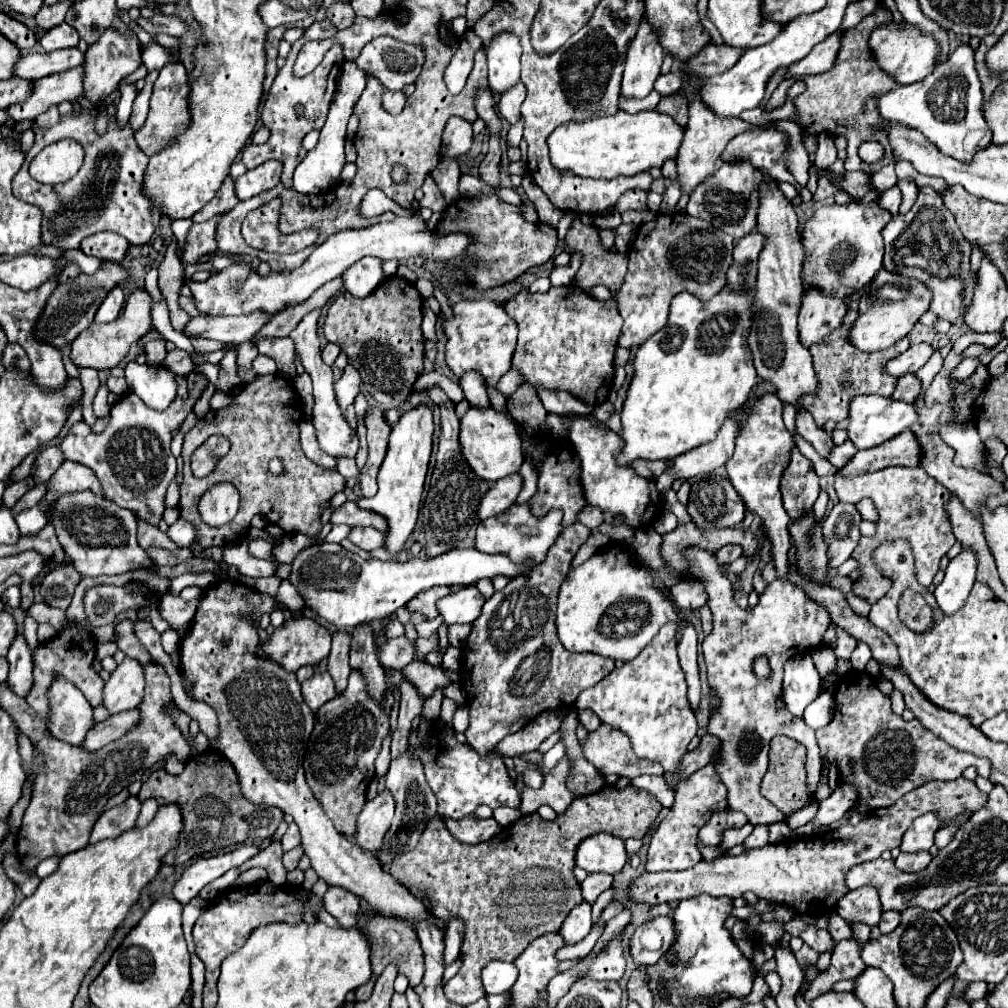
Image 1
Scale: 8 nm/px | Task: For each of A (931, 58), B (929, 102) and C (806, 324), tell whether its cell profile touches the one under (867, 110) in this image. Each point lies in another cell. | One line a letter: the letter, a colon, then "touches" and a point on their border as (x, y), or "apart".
A: touches (873, 56)
B: touches (877, 106)
C: apart

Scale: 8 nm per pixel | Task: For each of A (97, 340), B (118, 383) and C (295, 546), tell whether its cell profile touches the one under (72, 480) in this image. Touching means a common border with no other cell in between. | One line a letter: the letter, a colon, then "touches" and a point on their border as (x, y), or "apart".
A: apart
B: apart
C: apart

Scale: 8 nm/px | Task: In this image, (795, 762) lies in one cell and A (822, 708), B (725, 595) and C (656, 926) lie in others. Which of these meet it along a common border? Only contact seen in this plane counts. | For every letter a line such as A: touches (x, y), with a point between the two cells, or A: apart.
A: apart
B: touches (767, 768)
C: apart

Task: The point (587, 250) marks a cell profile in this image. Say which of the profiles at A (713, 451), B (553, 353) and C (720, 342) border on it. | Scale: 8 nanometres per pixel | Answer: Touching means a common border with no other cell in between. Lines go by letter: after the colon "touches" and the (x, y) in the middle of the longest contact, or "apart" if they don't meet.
A: apart
B: touches (578, 286)
C: apart

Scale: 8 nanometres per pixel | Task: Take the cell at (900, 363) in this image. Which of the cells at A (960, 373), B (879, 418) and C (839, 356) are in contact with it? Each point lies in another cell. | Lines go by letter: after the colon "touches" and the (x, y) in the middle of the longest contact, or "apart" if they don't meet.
A: apart
B: apart
C: touches (890, 359)

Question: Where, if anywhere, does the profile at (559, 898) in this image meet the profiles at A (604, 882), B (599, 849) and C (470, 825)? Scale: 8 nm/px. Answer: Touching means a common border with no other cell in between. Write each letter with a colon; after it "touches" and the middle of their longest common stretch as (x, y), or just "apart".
A: touches (580, 891)
B: touches (593, 834)
C: touches (465, 842)

